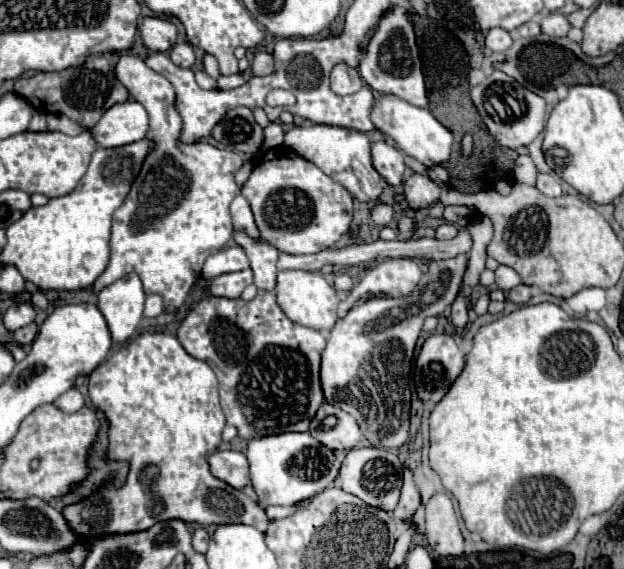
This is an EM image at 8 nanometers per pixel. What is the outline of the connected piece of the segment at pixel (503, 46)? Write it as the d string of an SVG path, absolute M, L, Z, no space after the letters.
M490 29L486 35L486 47L490 51L506 51L512 45L512 37L504 29Z

